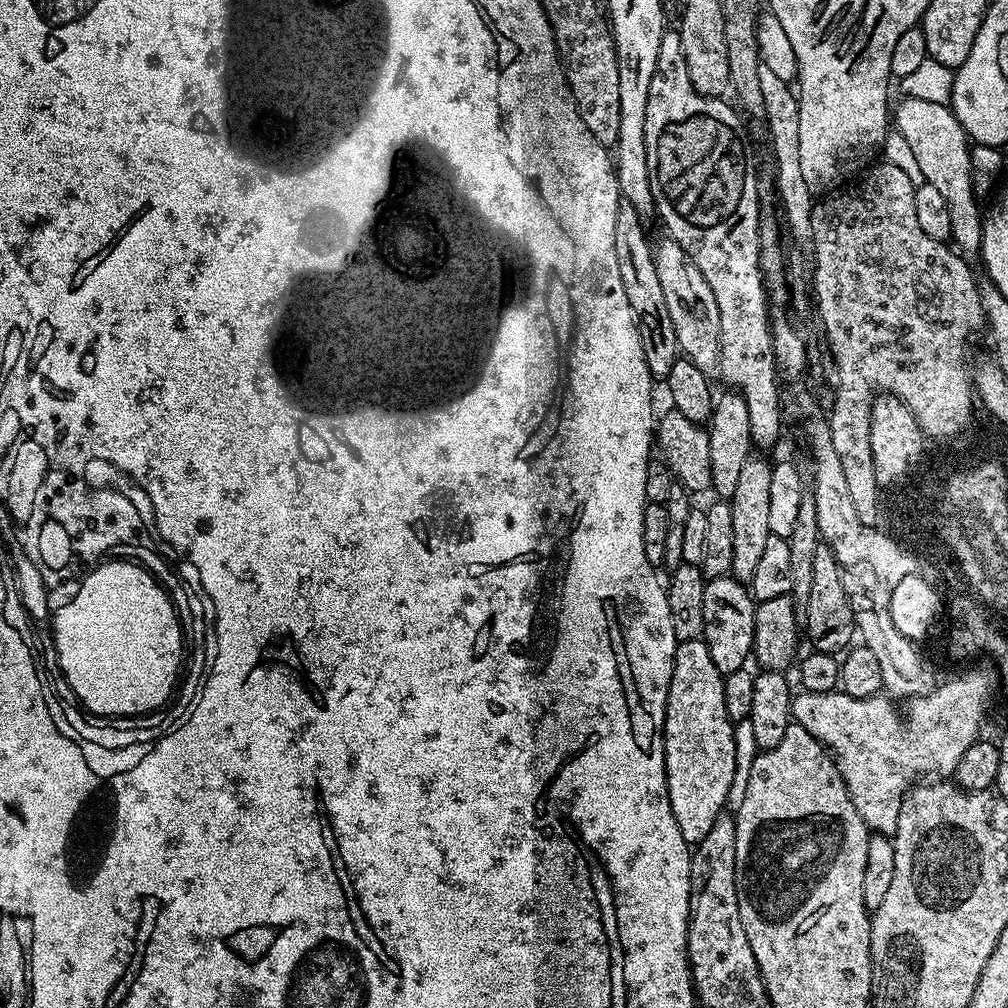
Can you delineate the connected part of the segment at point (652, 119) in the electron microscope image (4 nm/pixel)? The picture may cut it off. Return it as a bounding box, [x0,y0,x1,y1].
[644,31,780,449]

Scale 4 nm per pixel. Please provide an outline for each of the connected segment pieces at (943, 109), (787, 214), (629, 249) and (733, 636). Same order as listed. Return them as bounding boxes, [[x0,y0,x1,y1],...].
[[895,103,982,250],[758,66,814,246],[614,199,681,382],[702,574,757,677]]

